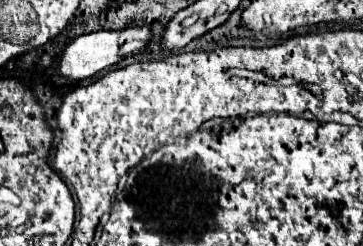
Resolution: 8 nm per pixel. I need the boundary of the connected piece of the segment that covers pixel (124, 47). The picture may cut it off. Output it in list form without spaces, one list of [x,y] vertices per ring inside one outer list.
[[[146,26],[124,28],[124,30],[100,30],[100,32],[78,36],[64,48],[64,54],[58,64],[58,74],[64,78],[72,78],[72,80],[90,78],[98,74],[100,70],[110,68],[112,64],[120,62],[124,56],[142,52],[148,40],[150,40],[150,30]]]

